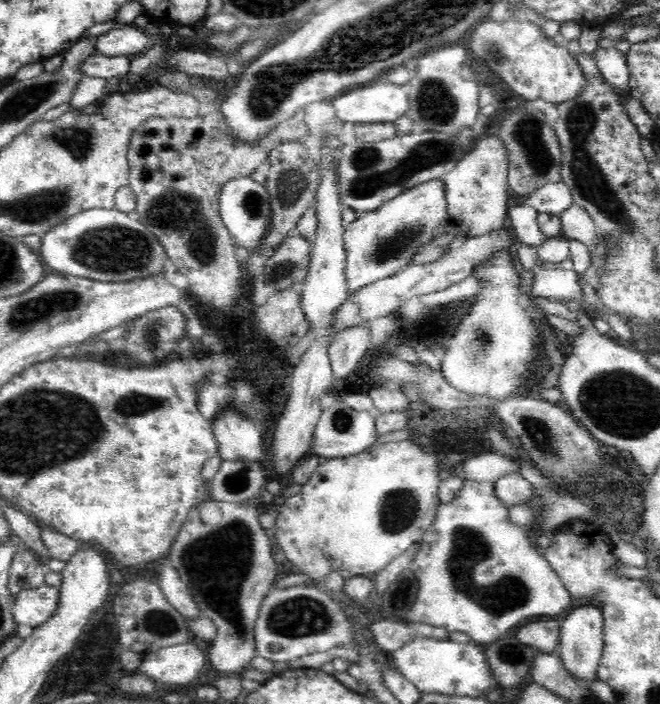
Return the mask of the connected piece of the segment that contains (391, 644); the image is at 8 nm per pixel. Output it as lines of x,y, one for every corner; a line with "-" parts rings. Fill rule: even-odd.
383,620
372,624
368,634
370,634
372,642
376,644
376,647
388,654
394,652
394,650
400,650
406,644
410,644
416,636
438,640
449,638
446,628
408,621
392,622
392,620

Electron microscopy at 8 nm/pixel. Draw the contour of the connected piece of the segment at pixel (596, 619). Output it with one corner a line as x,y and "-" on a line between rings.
593,604
580,605
568,614
560,624
561,633
559,641
559,654
562,657
563,667
578,682
594,683
598,677
598,664
602,659
604,649
604,617
602,609

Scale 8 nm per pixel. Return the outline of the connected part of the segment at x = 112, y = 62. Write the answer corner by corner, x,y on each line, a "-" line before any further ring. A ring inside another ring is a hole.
96,53
89,56
80,66
84,76
100,78
127,77
130,74
129,56
104,56

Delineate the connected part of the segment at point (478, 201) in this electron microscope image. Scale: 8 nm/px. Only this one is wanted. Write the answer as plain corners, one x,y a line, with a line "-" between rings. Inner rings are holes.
492,134
484,140
475,139
473,149
456,168
442,177
448,202
446,232
453,234
454,238
464,240
505,228
508,196
511,193
508,186
508,166
508,152
502,138

